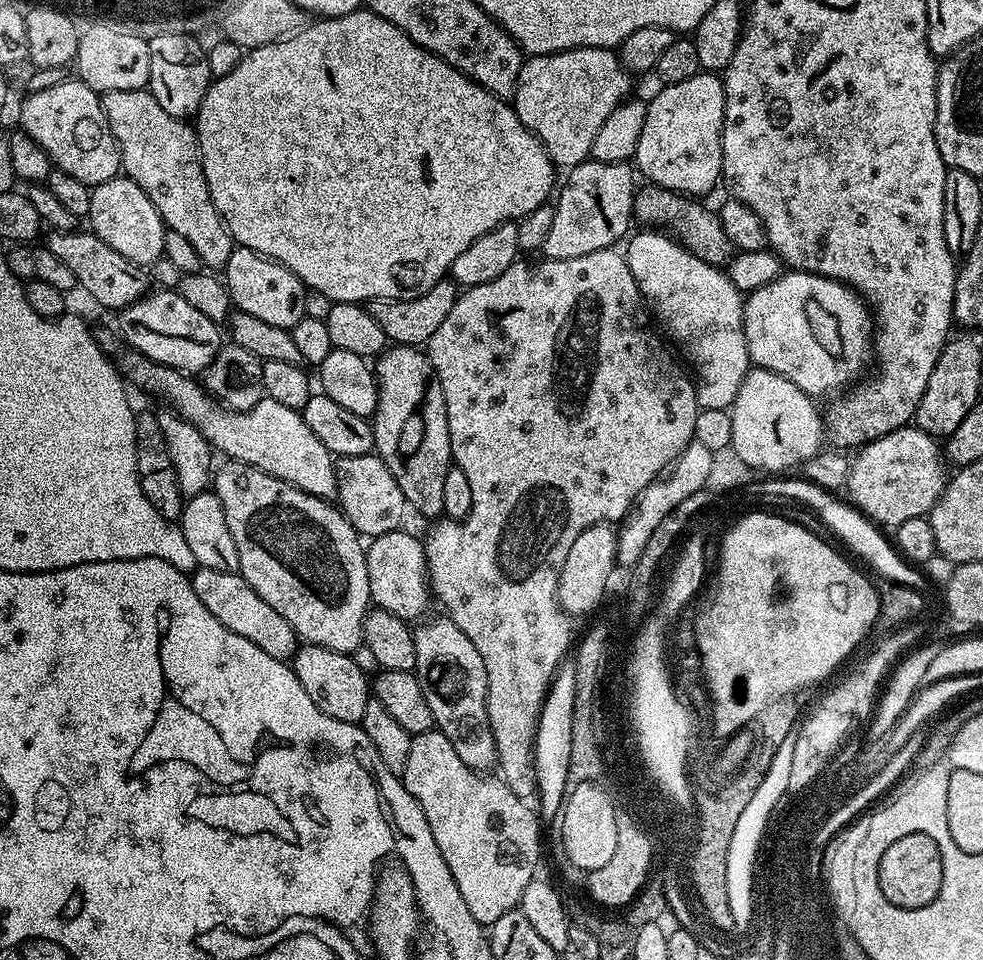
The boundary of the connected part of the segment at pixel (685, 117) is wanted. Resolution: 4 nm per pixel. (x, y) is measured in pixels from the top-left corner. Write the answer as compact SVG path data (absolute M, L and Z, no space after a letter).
M703 70L696 72L694 78L686 78L686 82L674 82L673 84L664 84L661 92L653 100L647 101L646 123L642 126L642 134L638 138L638 150L634 157L634 168L641 177L645 176L649 185L665 188L671 192L679 192L682 196L689 198L704 198L704 195L722 180L722 130L724 129L724 115L726 114L726 98L724 97L723 79L715 72L705 72Z

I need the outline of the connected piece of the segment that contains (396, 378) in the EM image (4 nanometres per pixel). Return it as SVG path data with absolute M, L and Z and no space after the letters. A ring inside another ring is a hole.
M392 346L380 353L374 364L376 385L378 386L378 402L376 410L370 417L374 434L375 455L394 474L394 482L398 482L398 490L402 490L407 507L424 516L436 518L444 511L442 506L442 481L453 463L450 446L450 426L446 414L446 398L442 394L442 386L438 382L436 372L428 361L427 355L416 346Z

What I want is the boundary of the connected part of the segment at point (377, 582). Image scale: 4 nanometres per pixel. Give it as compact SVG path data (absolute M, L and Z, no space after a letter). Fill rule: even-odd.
M397 530L371 537L364 553L366 578L370 578L370 601L375 607L386 610L405 622L416 622L425 615L423 612L428 608L430 585L421 537L411 536L404 531Z

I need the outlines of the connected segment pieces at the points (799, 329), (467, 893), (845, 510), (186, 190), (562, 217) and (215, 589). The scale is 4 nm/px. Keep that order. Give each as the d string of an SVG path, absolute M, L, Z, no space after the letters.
M788 270L774 282L766 282L766 286L747 293L744 301L744 333L746 334L748 359L755 367L765 368L774 374L782 374L782 378L794 382L794 386L798 386L798 390L802 390L807 396L813 398L821 398L820 396L826 395L827 392L832 392L831 394L839 393L841 390L847 389L853 382L859 381L862 376L860 371L867 364L869 367L874 356L874 317L868 305L848 285L839 284L837 280L828 280L825 276L819 276L813 272Z
M435 730L412 737L410 758L406 758L402 779L408 793L422 806L422 814L430 822L430 834L434 834L434 842L438 842L438 850L446 858L446 866L450 866L450 874L454 874L454 882L458 882L462 902L466 902L470 914L474 914L481 926L491 926L502 914L513 911L520 903L522 890L537 875L536 867L540 864L542 821L533 805L522 802L495 775L481 774L466 766L454 746L450 746L450 738Z
M757 478L752 484L747 486L746 492L749 492L749 494L752 496L781 496L781 498L784 500L797 500L797 502L800 504L812 506L822 519L828 520L829 530L832 531L833 534L836 535L837 538L840 539L841 542L844 543L854 555L861 556L861 558L873 568L873 573L885 576L894 582L905 584L911 588L923 589L925 587L924 584L926 584L926 577L924 572L917 570L911 563L909 563L909 561L905 560L904 557L900 555L899 551L897 551L897 549L894 547L893 541L889 539L889 537L887 540L887 538L883 536L885 533L881 531L881 529L877 527L873 521L869 520L859 508L848 502L843 504L843 502L839 500L841 498L839 495L829 492L826 488L819 488L817 484L811 484L809 480L805 480L803 478L797 478L797 480L784 479L788 478Z
M147 90L105 92L100 96L100 104L120 147L123 175L146 190L146 198L154 202L164 219L165 229L189 240L205 269L223 270L234 241L210 198L204 167L200 164L200 143L196 140L195 127L166 114Z
M589 158L577 164L567 176L564 189L563 184L559 189L560 197L558 192L554 200L554 226L550 226L550 234L546 234L543 255L550 260L582 258L582 254L594 254L594 250L619 245L619 240L621 243L629 235L628 227L634 224L632 203L638 183L633 165L628 162L598 162Z
M197 567L196 571L191 573L190 579L194 594L198 594L198 602L202 602L202 606L206 606L206 610L210 610L210 614L214 614L218 622L222 622L222 626L262 646L262 650L266 650L270 658L288 662L296 655L298 637L290 622L286 622L286 618L282 618L282 614L278 614L278 610L271 608L267 602L262 602L262 598L258 598L258 594L243 576L235 572Z

